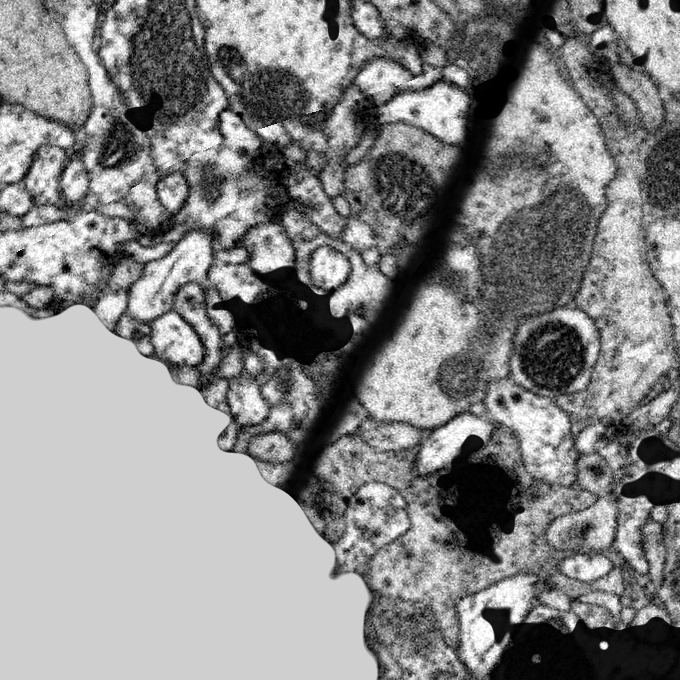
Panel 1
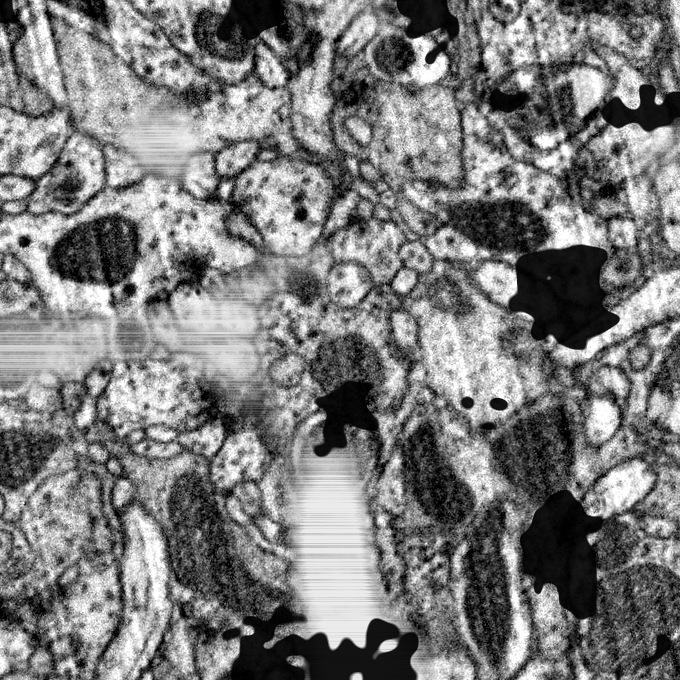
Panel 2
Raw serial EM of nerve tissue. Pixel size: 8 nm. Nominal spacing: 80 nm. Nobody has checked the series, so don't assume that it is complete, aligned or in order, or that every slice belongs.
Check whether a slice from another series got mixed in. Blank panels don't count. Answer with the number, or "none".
none

